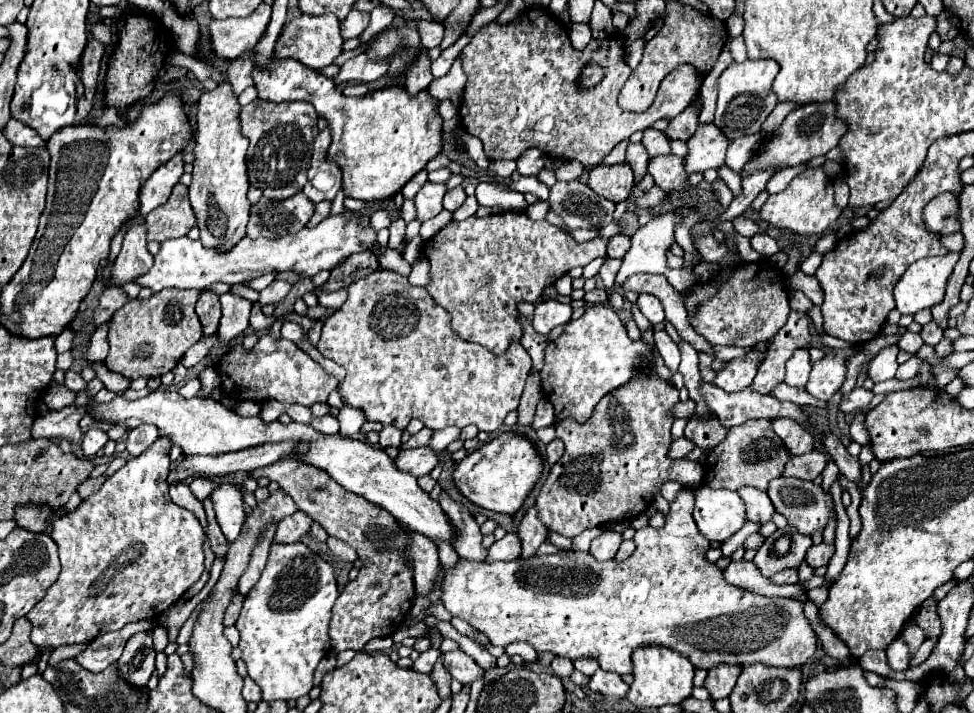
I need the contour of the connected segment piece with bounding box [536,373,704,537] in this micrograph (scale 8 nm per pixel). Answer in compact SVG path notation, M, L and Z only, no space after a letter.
M646 373L636 375L630 383L622 389L608 393L594 409L590 421L576 423L576 421L562 421L556 429L556 439L560 439L566 447L562 459L552 467L548 479L544 481L540 495L536 499L536 507L540 513L542 523L560 535L576 537L584 529L598 527L606 521L624 521L642 513L654 497L654 491L660 489L664 481L678 481L684 487L696 489L702 479L704 471L700 471L698 461L686 459L668 459L670 447L670 427L674 419L668 411L678 403L678 389L674 389L666 381L658 381L658 377L646 377Z

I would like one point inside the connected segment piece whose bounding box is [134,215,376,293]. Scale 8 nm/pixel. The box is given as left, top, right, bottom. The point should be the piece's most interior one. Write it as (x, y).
(182, 263)

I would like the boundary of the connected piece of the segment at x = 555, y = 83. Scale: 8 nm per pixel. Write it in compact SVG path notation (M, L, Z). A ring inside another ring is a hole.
M524 9L514 21L506 25L490 21L470 39L470 43L458 53L458 57L462 59L462 67L468 77L460 105L462 127L482 141L484 153L490 161L518 159L526 149L536 147L554 159L574 159L580 161L586 169L592 169L602 163L602 159L614 149L614 145L628 139L634 131L644 131L658 119L674 119L676 115L680 115L692 103L694 95L698 95L702 85L694 67L680 65L662 81L658 97L646 113L624 111L618 107L616 97L630 75L630 67L624 63L624 47L620 37L614 35L602 41L592 39L584 51L576 51L570 45L566 27L542 9ZM588 63L602 65L606 69L606 77L594 89L582 91L578 89L578 77L582 67Z

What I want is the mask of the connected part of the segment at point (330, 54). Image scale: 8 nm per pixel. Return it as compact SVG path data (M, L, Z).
M326 13L320 17L300 15L284 25L274 45L274 55L278 59L296 59L310 69L322 69L326 65L332 65L334 59L342 53L342 41L344 39L340 37L340 23L332 13Z

